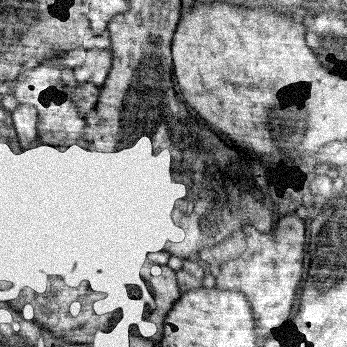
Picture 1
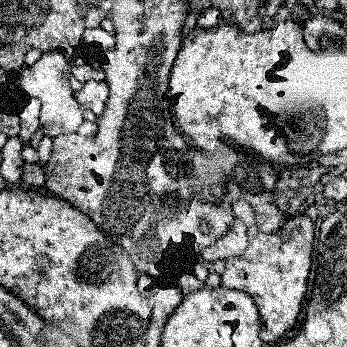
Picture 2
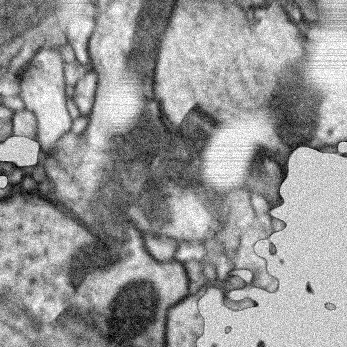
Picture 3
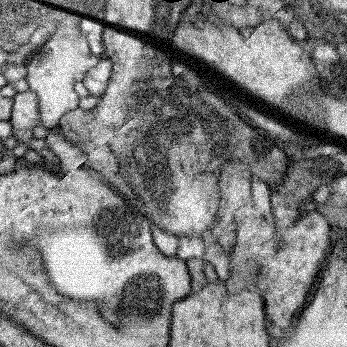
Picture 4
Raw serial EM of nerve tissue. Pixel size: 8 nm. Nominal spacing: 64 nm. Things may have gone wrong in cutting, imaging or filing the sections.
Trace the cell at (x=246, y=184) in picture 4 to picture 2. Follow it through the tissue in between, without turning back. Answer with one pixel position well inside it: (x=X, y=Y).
(x=234, y=243)

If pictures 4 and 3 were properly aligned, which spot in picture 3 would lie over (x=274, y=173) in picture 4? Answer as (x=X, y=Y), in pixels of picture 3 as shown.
(x=269, y=185)

